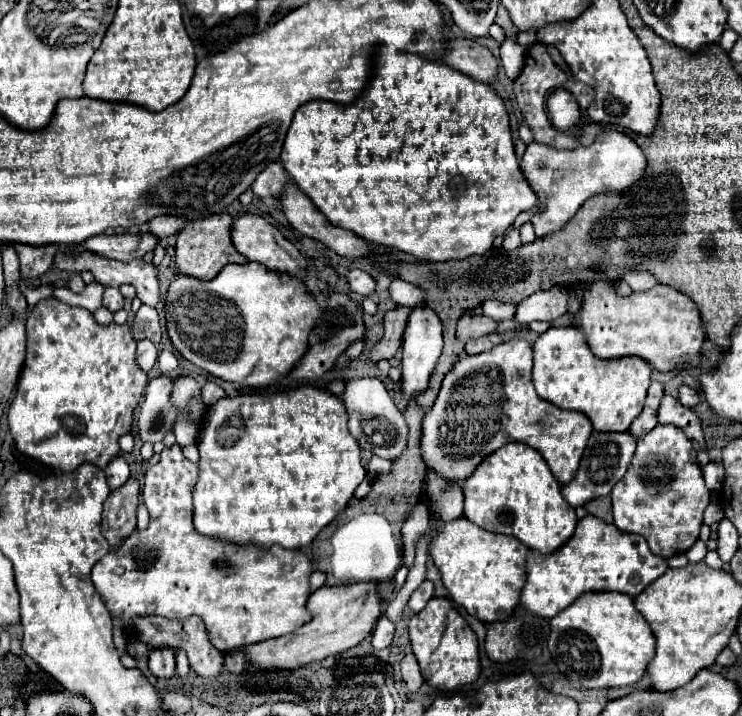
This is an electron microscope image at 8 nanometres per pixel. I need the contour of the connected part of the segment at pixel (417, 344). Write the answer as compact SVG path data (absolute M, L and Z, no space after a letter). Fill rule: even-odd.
M415 306L409 320L407 328L403 334L403 396L407 400L413 400L421 392L425 392L429 384L429 376L441 356L443 348L443 336L441 336L441 320L439 316L429 308L429 306Z

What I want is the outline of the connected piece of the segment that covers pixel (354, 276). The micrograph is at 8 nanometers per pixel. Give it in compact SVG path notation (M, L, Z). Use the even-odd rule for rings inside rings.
M351 270L347 274L347 282L349 282L351 292L359 296L371 296L375 292L375 280L363 270Z

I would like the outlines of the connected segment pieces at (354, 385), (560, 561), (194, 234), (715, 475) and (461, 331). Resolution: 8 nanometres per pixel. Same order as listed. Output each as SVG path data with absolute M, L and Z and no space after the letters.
M363 376L363 378L349 378L345 380L345 392L343 392L343 404L349 416L349 432L355 436L361 448L395 460L407 446L407 424L403 420L403 414L393 404L393 398L389 396L387 388L377 376Z
M585 516L579 520L573 538L557 552L529 552L527 584L521 592L521 606L541 618L553 618L587 592L623 592L635 598L653 580L665 574L667 568L667 560L655 556L643 536L621 532L615 524Z
M213 214L203 220L189 222L177 236L177 244L175 244L177 270L195 276L199 280L213 280L217 272L229 262L229 256L239 256L239 252L231 242L231 228L233 228L231 214Z
M709 462L702 468L706 486L711 490L721 490L725 478L725 470L722 464Z
M469 312L469 314L463 314L457 324L457 338L461 342L481 338L491 332L497 332L497 326L499 326L497 320L481 314L481 312Z

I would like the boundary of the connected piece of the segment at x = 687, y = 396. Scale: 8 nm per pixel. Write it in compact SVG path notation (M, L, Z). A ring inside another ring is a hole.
M679 386L679 400L685 404L685 406L696 406L699 402L699 395L693 388L689 388L689 386Z

